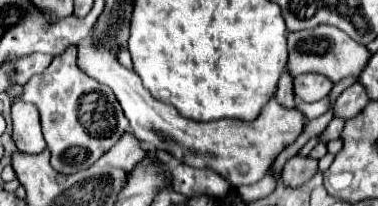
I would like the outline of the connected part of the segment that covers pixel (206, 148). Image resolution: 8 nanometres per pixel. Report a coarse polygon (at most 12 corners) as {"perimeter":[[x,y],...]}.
{"perimeter":[[99,41],[77,65],[137,139],[233,187],[257,183],[305,127],[275,99],[253,123],[191,121]]}

